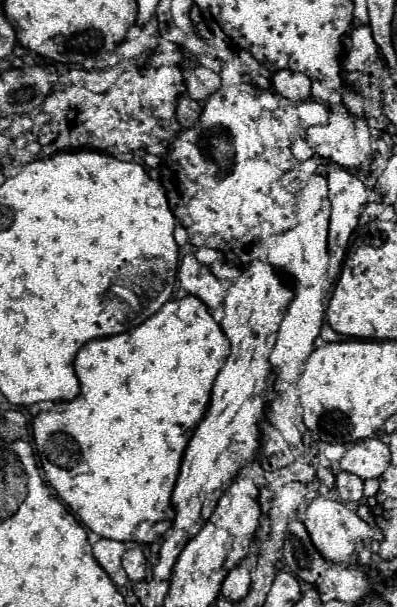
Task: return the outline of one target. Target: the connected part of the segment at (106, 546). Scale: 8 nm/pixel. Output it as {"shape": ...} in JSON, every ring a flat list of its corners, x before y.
{"shape":[[99,538,93,546,93,558,97,560,97,564,107,572,107,576,117,584,125,584,127,582,127,576,125,572,121,570,121,556,125,552,125,546,123,542,117,542,117,540,109,540,109,538]]}

